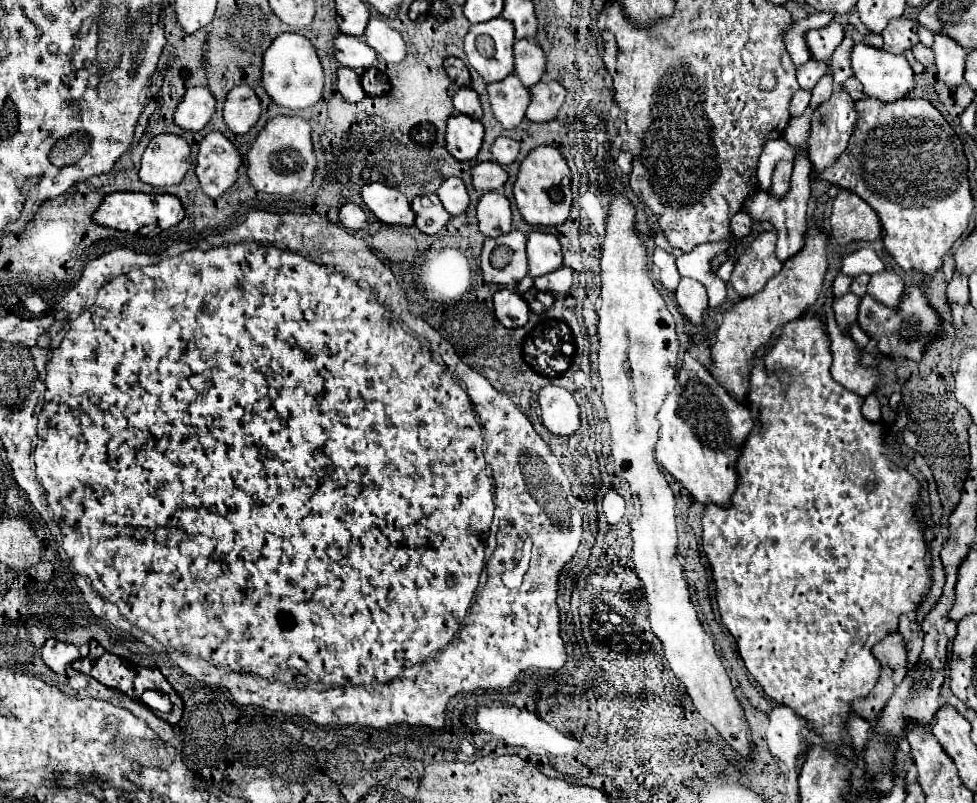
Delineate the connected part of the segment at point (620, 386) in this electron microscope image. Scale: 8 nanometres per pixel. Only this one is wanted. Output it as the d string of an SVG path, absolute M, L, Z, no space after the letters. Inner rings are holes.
M616 196L610 202L610 216L606 222L606 238L604 238L604 254L600 260L602 266L602 308L598 312L598 340L600 340L600 352L598 352L598 368L600 368L600 380L602 380L602 400L606 404L608 422L612 428L612 456L616 466L622 466L622 474L626 482L630 484L632 502L634 502L634 516L630 520L632 530L632 562L636 568L636 574L644 582L644 594L650 610L650 628L658 636L664 648L664 658L668 660L670 670L674 676L686 686L686 692L690 700L694 702L698 714L708 720L718 734L724 738L724 742L740 756L750 756L750 728L744 720L742 706L734 694L734 688L730 684L730 678L714 650L712 638L704 632L696 608L692 604L692 596L688 590L688 582L682 580L682 564L674 558L676 554L676 522L674 522L674 506L676 498L674 492L664 476L664 472L658 468L654 460L654 446L658 442L658 410L662 402L666 400L668 392L674 390L676 384L676 354L678 354L678 336L674 330L672 314L668 312L664 298L652 284L648 276L648 260L646 250L642 246L642 236L634 232L634 206L626 196Z

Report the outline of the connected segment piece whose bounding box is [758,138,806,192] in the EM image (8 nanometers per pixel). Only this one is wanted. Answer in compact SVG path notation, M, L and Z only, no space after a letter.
M776 138L776 140L768 140L762 148L760 160L758 160L758 182L762 186L762 190L769 192L772 180L772 172L776 168L776 164L780 160L786 162L794 162L800 154L806 156L806 152L802 148L794 148L790 144L786 144L784 138Z

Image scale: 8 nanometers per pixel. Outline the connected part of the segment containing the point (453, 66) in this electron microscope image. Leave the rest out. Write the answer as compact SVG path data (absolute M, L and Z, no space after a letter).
M446 58L444 60L444 68L448 78L456 84L456 86L468 86L470 84L470 72L466 68L466 64L458 58Z

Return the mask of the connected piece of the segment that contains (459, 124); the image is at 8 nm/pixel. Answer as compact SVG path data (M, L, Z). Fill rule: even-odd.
M450 116L446 126L446 150L456 160L472 160L484 138L484 126L470 116Z

